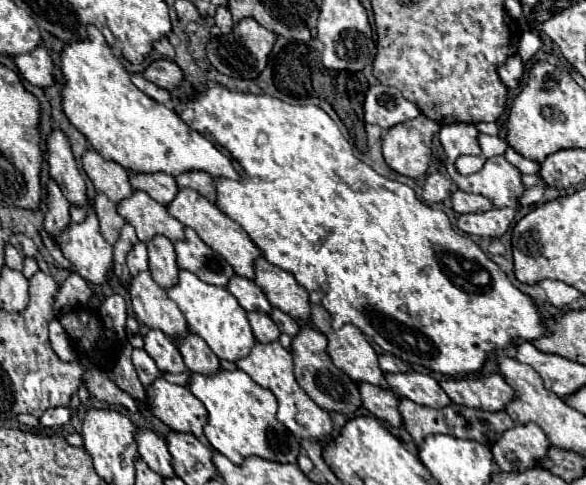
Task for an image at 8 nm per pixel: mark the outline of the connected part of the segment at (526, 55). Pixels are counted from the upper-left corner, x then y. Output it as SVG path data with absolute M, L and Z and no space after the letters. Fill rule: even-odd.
M526 31L520 39L520 45L518 45L518 55L524 59L524 61L530 61L542 47L542 39L536 31Z

